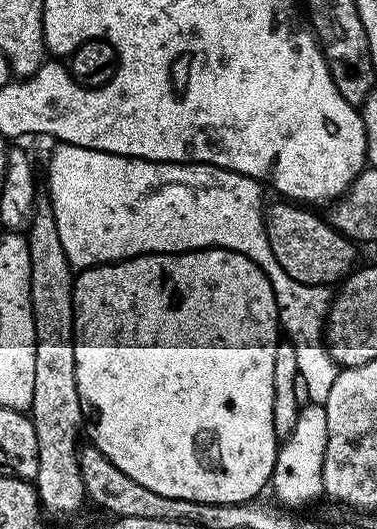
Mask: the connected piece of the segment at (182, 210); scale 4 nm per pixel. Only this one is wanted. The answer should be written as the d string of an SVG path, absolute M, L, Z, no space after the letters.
M59 144L54 148L51 163L47 166L47 182L51 185L51 207L57 220L61 244L72 267L87 270L90 266L106 266L108 262L123 262L142 254L187 254L190 250L217 249L249 256L249 260L253 260L253 264L265 272L277 300L282 333L293 344L296 353L298 379L305 384L310 398L310 403L300 407L297 428L280 445L271 476L271 490L279 498L277 500L289 508L299 508L295 506L303 506L320 497L323 491L324 454L328 446L328 414L324 405L340 371L325 343L327 313L331 311L333 294L328 287L310 286L301 284L301 280L293 280L289 272L277 264L277 256L273 256L273 248L269 248L269 240L265 236L264 187L261 183L256 178L223 170L210 162L150 162L144 158L126 158L80 146Z

